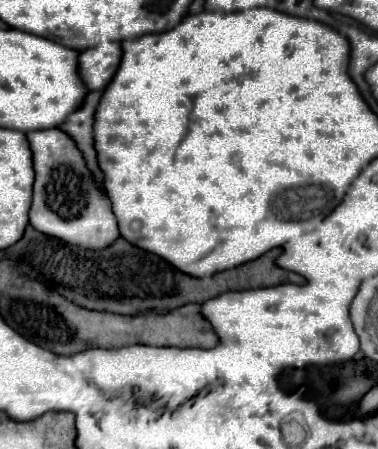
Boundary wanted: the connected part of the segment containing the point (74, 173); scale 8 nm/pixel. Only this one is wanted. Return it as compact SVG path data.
M62 130L26 132L34 160L34 196L30 208L30 224L44 234L62 238L84 248L104 248L120 238L110 200L98 190L88 174L82 152Z

